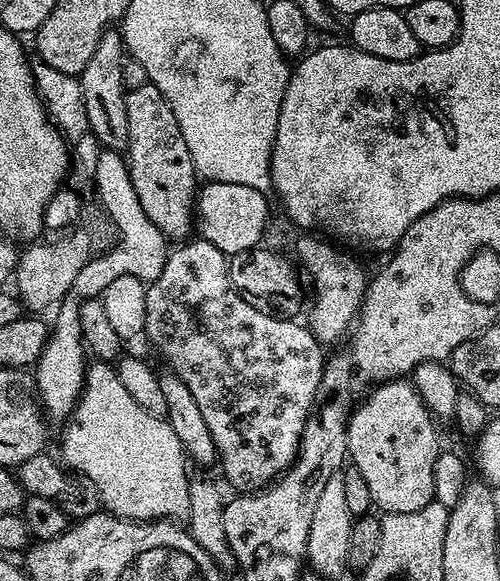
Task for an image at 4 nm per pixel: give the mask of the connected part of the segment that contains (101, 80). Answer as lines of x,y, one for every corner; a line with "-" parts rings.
111,27
106,30
100,43
96,43
96,51
92,54
92,59
88,59
88,67
84,67
84,71
80,74
84,107
88,111
88,119
85,124
88,126
89,132
93,133
102,148
119,151
125,150
128,143
128,111
126,110
128,86
126,86
125,79
122,78
122,53
124,57
121,32
117,28

